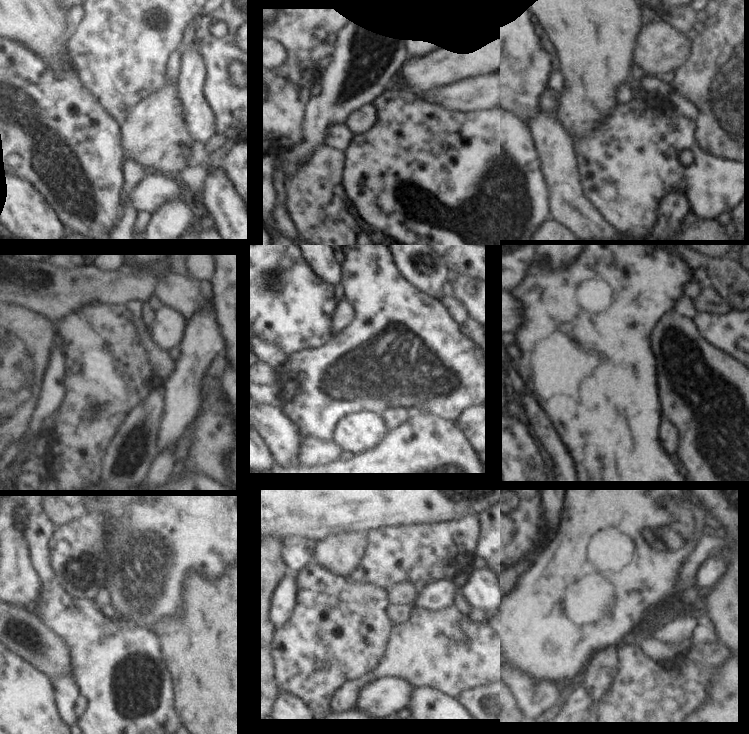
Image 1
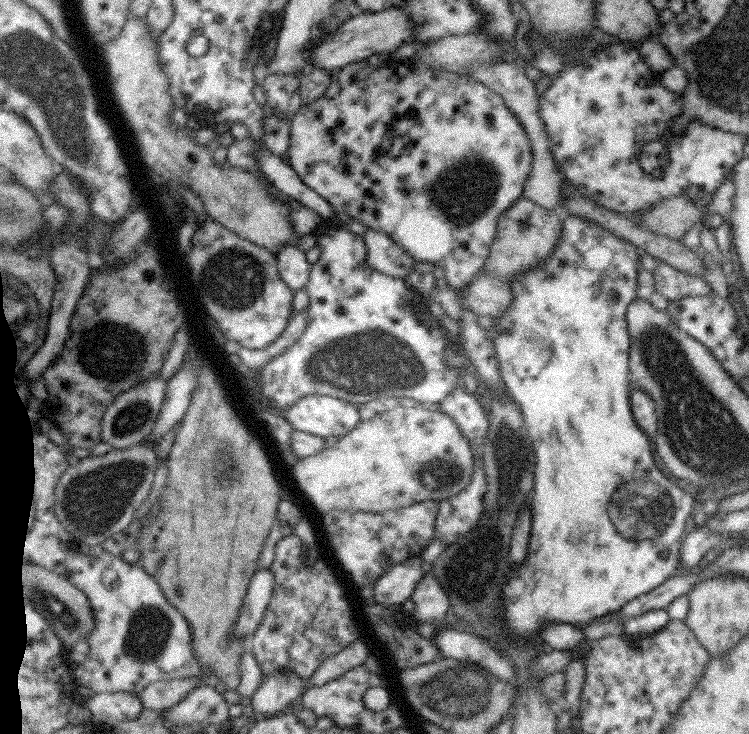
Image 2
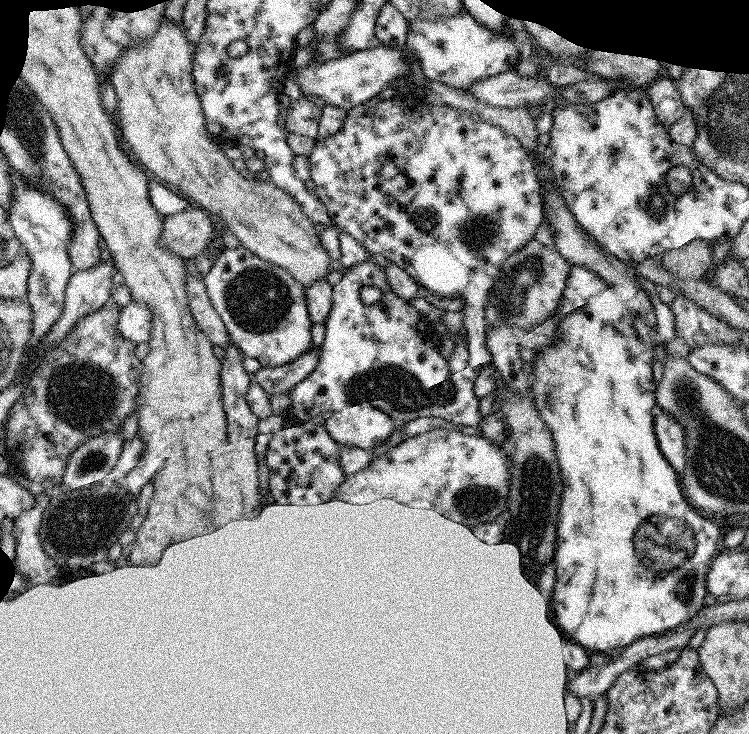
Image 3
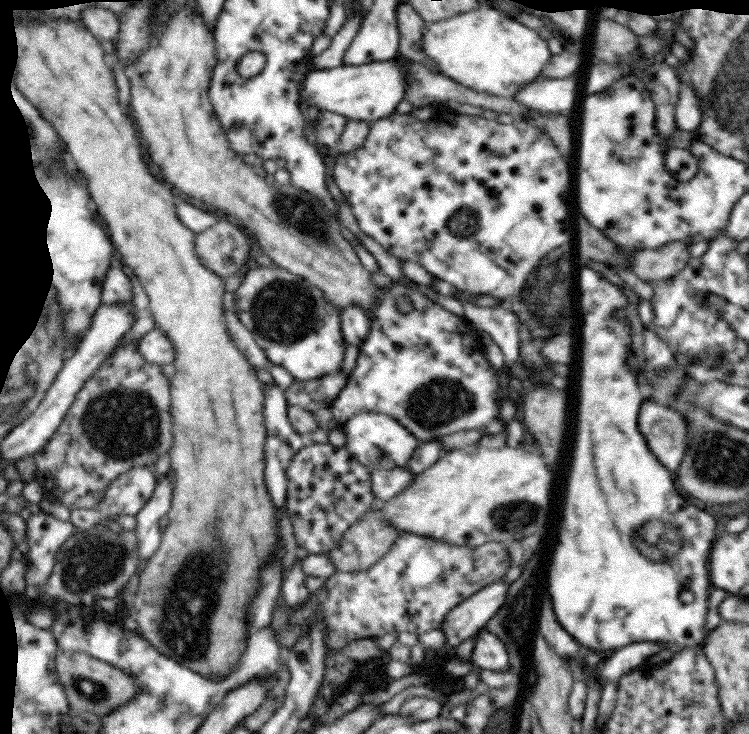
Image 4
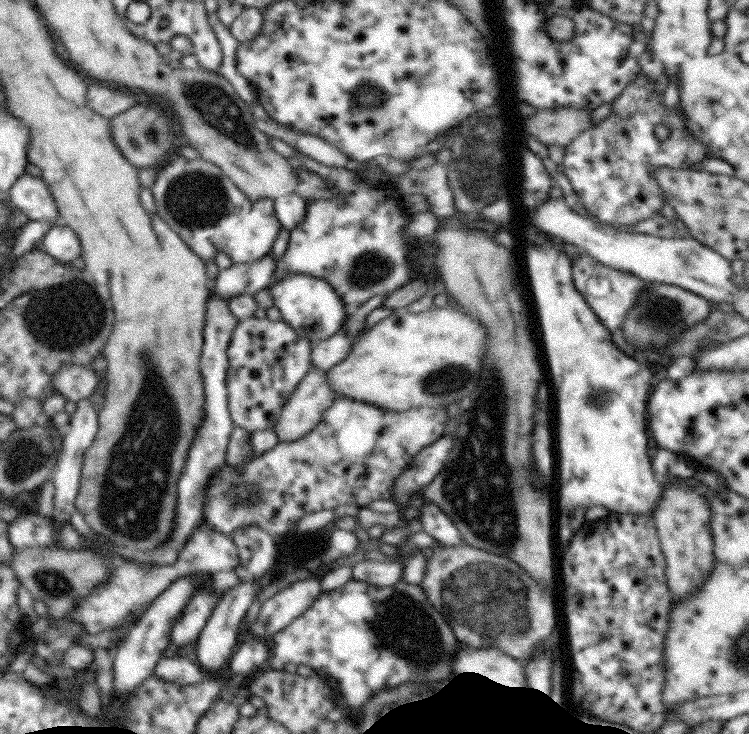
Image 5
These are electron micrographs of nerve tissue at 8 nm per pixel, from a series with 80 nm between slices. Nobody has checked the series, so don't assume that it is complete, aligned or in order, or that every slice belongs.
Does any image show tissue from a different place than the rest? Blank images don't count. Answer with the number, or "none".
none

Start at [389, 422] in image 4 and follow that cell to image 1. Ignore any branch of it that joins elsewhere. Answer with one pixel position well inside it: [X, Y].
[358, 433]

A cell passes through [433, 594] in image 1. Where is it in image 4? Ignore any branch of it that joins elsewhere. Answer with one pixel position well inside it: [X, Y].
[467, 622]

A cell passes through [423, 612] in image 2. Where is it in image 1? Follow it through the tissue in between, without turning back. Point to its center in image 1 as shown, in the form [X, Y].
[483, 589]

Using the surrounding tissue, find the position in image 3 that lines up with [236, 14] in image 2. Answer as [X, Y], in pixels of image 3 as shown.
[260, 41]

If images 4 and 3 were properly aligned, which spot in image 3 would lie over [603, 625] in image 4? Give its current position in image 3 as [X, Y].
[603, 623]

